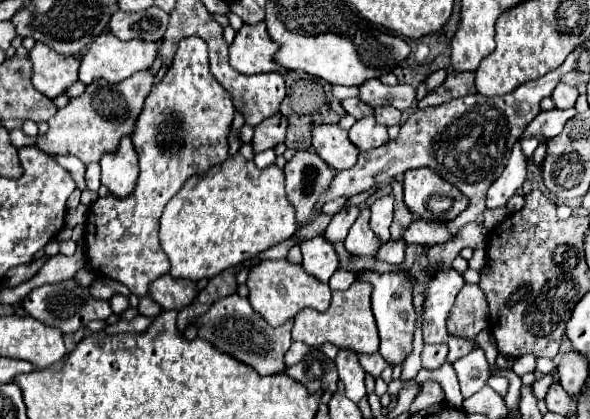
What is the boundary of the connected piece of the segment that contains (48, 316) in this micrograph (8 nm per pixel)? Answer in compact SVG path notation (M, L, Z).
M74 279L62 281L62 283L54 283L54 285L42 285L32 289L26 299L22 301L22 307L26 309L26 313L50 327L60 329L62 333L76 333L78 329L82 329L88 321L94 319L108 319L112 315L110 309L110 301L108 299L96 299L90 293L90 287L82 287L78 285Z

